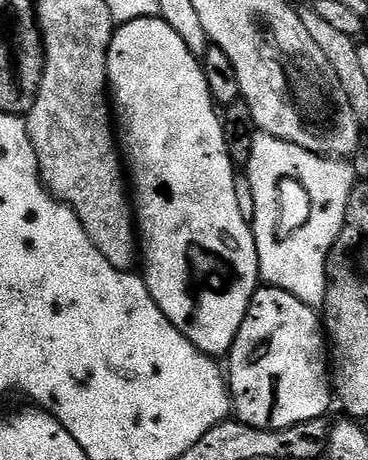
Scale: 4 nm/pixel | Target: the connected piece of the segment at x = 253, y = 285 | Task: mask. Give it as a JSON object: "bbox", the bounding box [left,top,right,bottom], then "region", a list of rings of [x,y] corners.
{"bbox":[109,18,261,357],"region":[[[156,18],[137,19],[132,20],[129,23],[120,24],[113,32],[113,40],[109,46],[109,89],[111,92],[111,111],[115,116],[115,134],[119,140],[119,150],[123,156],[124,166],[127,168],[128,178],[131,180],[131,202],[135,208],[135,227],[139,232],[139,259],[143,264],[145,262],[145,271],[143,270],[143,278],[147,289],[151,293],[151,297],[155,301],[155,305],[159,305],[161,312],[169,318],[171,325],[175,325],[179,329],[179,333],[183,333],[183,337],[187,337],[187,341],[191,341],[198,349],[203,352],[204,355],[210,357],[228,356],[230,349],[233,347],[235,337],[239,333],[239,329],[243,325],[243,317],[247,317],[247,309],[251,305],[251,297],[259,286],[259,280],[261,278],[261,270],[259,269],[259,257],[257,256],[257,246],[255,245],[255,237],[253,236],[253,229],[250,220],[247,218],[247,211],[241,208],[241,199],[237,196],[237,179],[233,176],[235,172],[235,164],[231,161],[231,157],[227,153],[227,145],[225,144],[225,138],[223,137],[223,125],[221,124],[221,115],[218,108],[215,106],[215,100],[213,95],[209,91],[209,82],[205,76],[205,68],[202,60],[198,56],[191,53],[191,49],[187,49],[187,45],[183,41],[183,37],[179,37],[179,33],[175,33],[175,29],[171,29],[171,25],[167,25],[165,20]]]}

